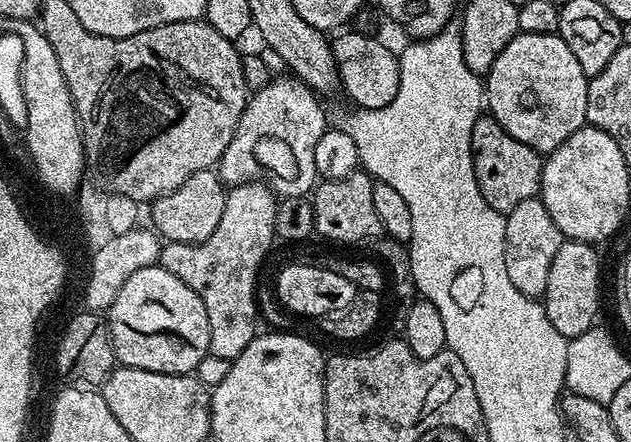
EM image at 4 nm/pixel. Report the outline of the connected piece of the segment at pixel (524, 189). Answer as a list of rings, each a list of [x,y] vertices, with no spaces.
[[[479,117],[476,125],[472,125],[472,157],[480,193],[484,193],[484,201],[488,201],[492,209],[505,213],[516,209],[520,201],[528,201],[539,194],[543,156],[524,145],[524,141],[516,141],[516,137],[505,131],[493,117]]]

